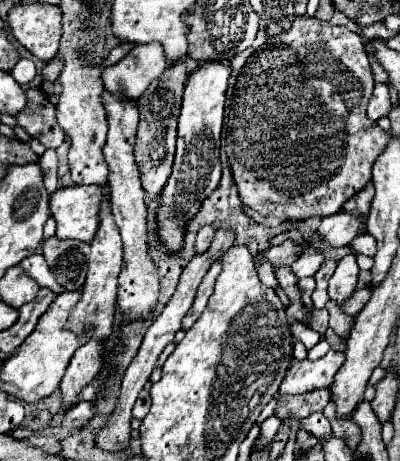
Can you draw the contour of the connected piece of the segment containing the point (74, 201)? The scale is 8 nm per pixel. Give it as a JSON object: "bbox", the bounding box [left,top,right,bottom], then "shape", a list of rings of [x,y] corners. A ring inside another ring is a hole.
{"bbox":[50,185,104,241],"shape":[[[98,185],[62,187],[50,197],[50,215],[56,219],[58,239],[92,241],[98,229],[98,205],[104,189]]]}

